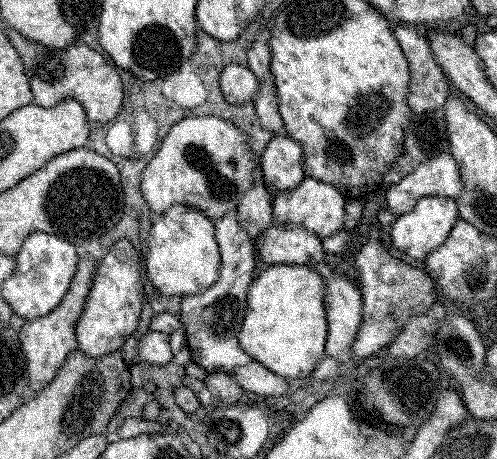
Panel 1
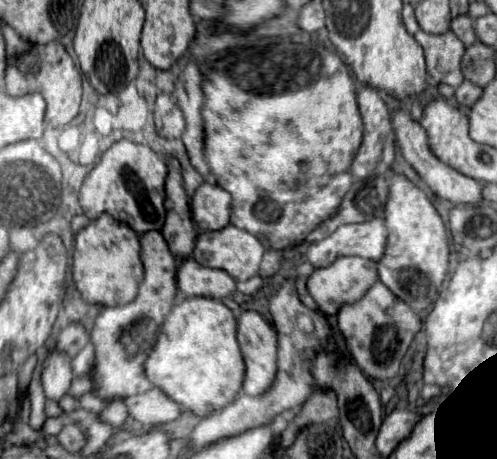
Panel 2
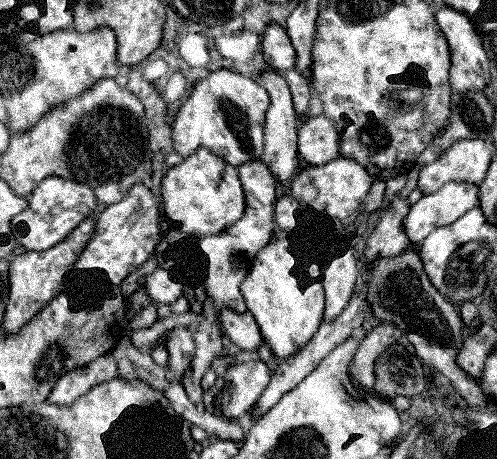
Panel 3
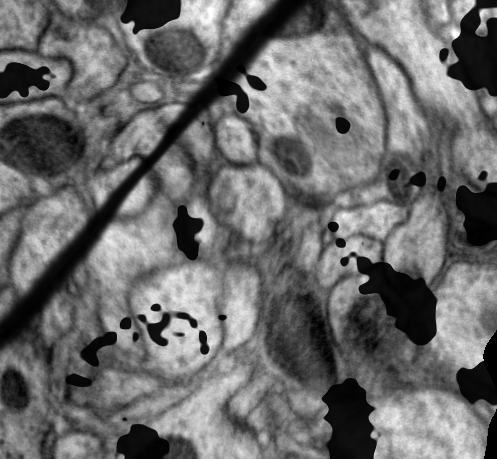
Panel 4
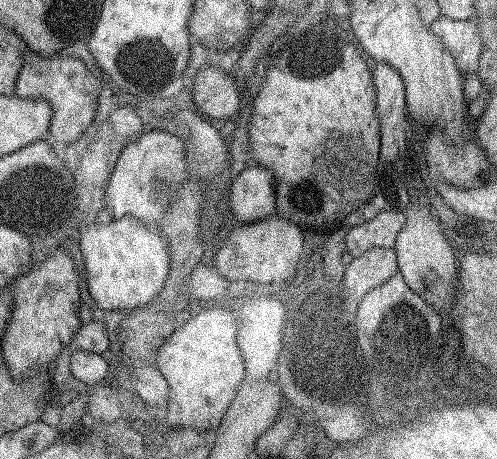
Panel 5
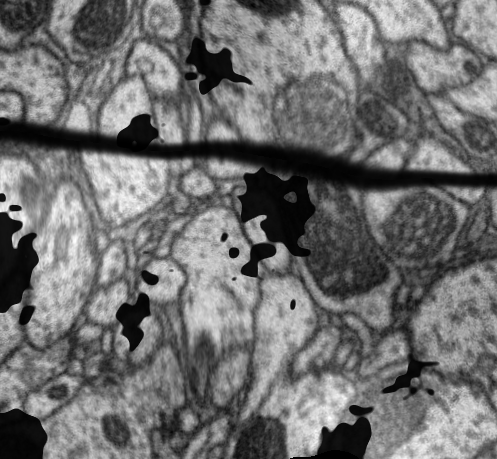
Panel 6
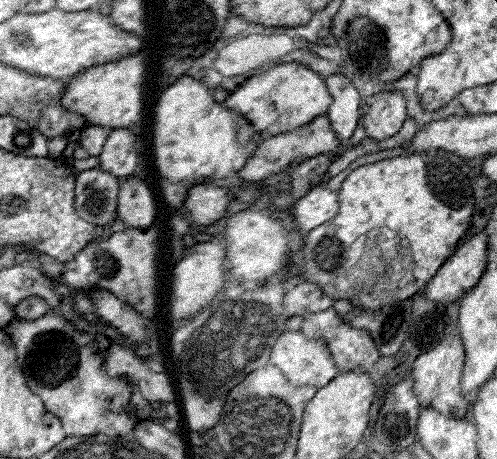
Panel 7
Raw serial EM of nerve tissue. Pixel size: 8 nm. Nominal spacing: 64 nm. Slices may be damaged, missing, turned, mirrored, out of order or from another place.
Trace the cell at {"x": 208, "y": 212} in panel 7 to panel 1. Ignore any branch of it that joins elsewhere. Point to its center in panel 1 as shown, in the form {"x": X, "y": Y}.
{"x": 297, "y": 244}

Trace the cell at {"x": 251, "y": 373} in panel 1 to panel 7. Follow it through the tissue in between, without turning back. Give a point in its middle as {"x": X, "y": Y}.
{"x": 138, "y": 206}

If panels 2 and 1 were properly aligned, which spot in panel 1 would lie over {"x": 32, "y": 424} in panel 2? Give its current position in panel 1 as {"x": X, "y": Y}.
{"x": 146, "y": 389}

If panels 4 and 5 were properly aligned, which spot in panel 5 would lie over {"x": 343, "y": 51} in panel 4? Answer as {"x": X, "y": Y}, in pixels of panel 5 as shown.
{"x": 358, "y": 80}

